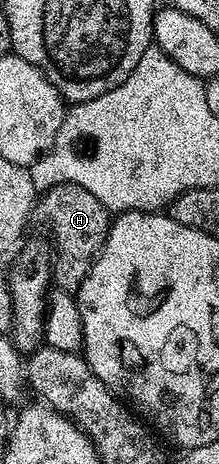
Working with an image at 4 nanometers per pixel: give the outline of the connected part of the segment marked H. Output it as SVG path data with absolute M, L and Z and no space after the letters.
M60 183L38 198L35 215L47 226L53 227L53 239L57 242L57 251L55 247L51 259L52 286L58 291L77 292L109 236L111 213L102 205L99 197L95 197L95 193L87 193L83 185Z

